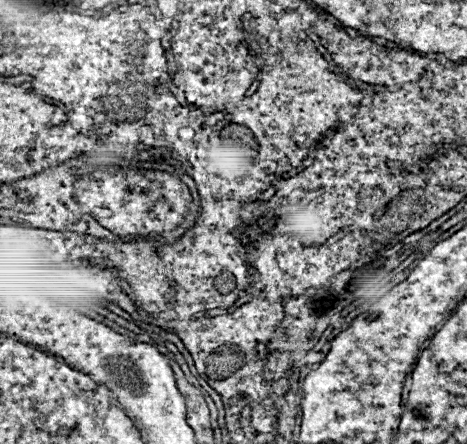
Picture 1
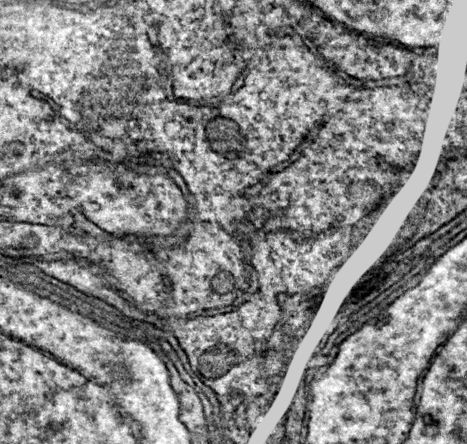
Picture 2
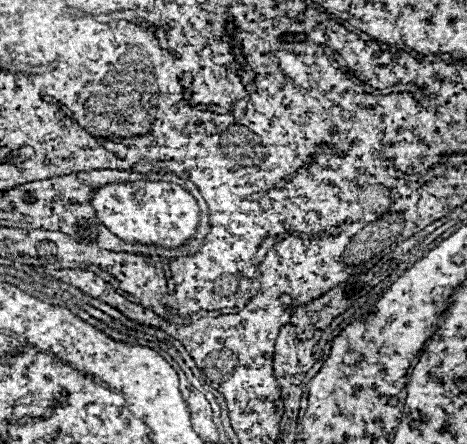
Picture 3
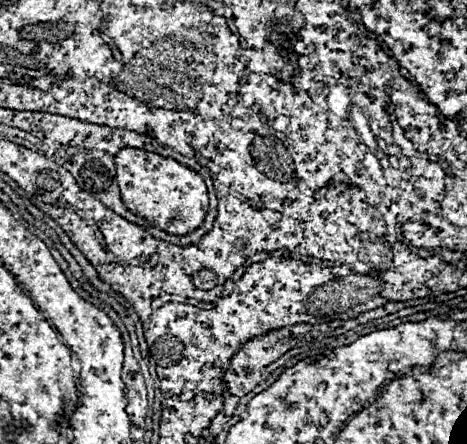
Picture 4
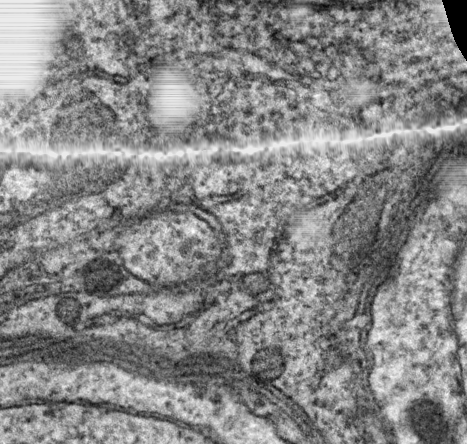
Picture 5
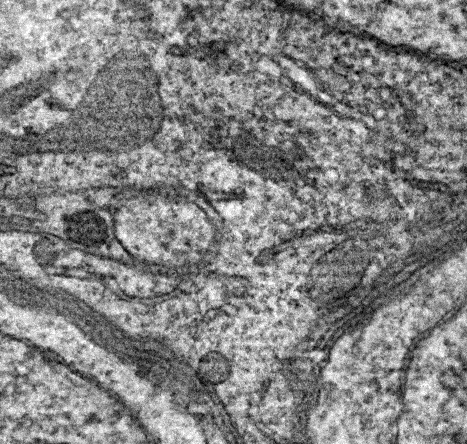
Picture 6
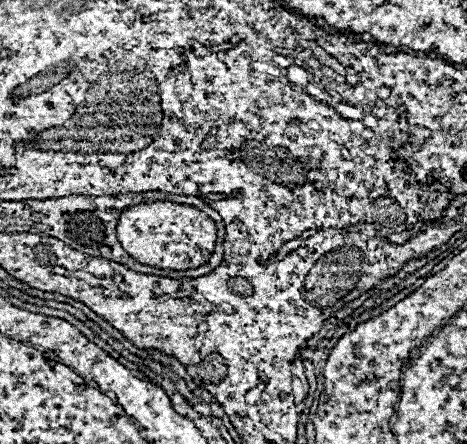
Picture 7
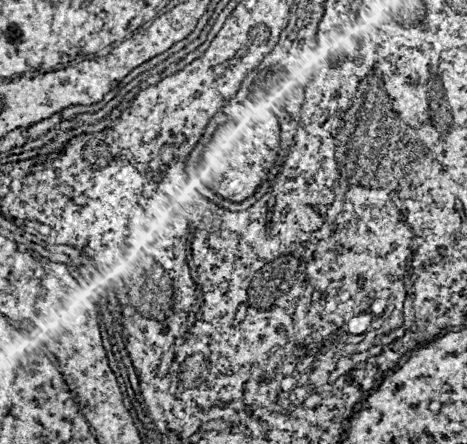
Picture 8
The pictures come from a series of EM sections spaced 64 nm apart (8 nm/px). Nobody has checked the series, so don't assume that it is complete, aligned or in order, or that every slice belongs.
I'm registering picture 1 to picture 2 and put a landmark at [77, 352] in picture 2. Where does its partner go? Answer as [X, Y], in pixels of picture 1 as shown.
[89, 357]

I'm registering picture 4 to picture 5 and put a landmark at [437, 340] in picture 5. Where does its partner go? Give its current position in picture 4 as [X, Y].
[310, 441]

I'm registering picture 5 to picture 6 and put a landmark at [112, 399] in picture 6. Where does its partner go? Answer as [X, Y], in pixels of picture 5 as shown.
[180, 428]

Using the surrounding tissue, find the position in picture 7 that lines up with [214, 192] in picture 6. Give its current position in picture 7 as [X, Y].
[214, 192]

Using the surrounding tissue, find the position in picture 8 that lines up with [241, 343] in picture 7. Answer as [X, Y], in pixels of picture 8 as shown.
[113, 193]

